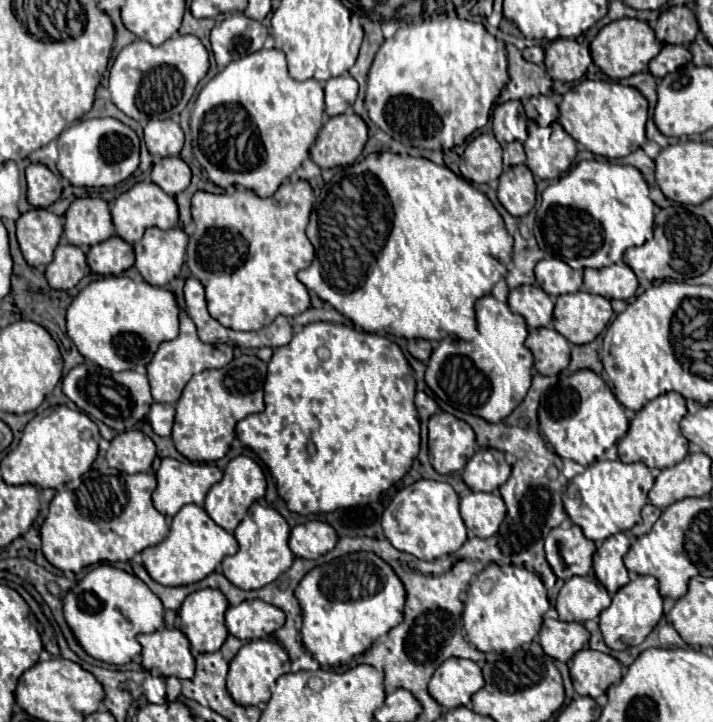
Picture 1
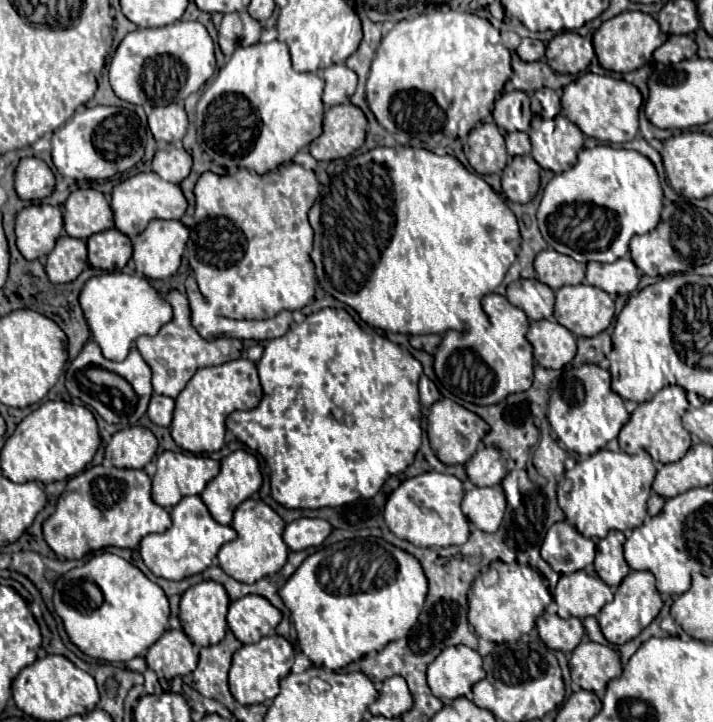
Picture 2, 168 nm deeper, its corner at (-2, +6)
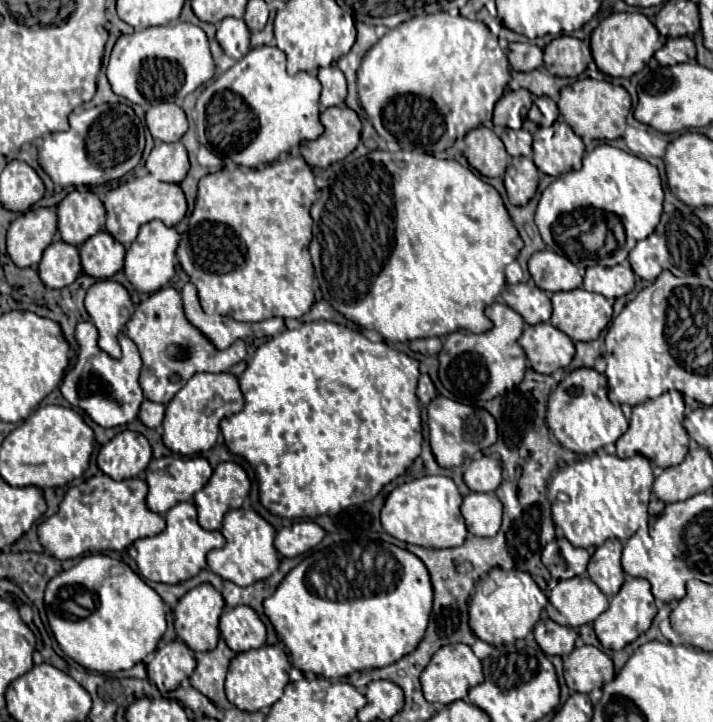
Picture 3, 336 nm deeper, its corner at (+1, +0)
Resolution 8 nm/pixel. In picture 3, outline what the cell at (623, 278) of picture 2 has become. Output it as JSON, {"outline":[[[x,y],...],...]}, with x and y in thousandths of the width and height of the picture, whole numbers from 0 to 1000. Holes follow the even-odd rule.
{"outline":[[[881,363],[867,368],[827,368],[819,380],[819,402],[830,402],[836,407],[847,407],[856,418],[870,410],[878,410],[889,399],[889,377]]]}

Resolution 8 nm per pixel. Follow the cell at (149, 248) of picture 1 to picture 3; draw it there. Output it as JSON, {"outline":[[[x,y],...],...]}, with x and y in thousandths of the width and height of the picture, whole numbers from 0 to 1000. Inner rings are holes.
{"outline":[[[224,305],[205,307],[196,316],[194,330],[180,341],[177,357],[174,357],[174,380],[194,404],[213,407],[213,404],[222,404],[230,393],[236,393],[236,388],[244,382],[250,335],[252,335],[252,324],[244,316],[230,313]]]}

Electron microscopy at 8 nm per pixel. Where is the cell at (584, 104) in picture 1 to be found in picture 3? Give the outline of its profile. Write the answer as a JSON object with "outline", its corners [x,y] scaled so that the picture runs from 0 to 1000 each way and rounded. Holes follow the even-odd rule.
{"outline":[[[816,108],[794,119],[783,139],[784,157],[802,175],[802,180],[808,180],[808,186],[813,186],[816,191],[830,191],[830,194],[872,191],[884,147],[886,147],[884,130],[872,119],[861,119],[850,111],[842,114],[830,108]]]}

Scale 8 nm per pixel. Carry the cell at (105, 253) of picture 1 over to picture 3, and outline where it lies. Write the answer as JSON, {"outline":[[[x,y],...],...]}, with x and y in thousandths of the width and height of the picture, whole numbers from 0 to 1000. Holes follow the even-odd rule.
{"outline":[[[137,321],[112,343],[115,374],[129,385],[157,385],[174,368],[174,341],[151,321]]]}

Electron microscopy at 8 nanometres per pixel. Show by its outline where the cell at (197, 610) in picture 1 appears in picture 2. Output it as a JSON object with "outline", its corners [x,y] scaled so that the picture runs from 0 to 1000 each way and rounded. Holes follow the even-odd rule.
{"outline":[[[299,803],[279,806],[254,825],[254,837],[251,837],[254,870],[265,881],[265,886],[279,898],[307,892],[318,875],[318,859],[316,859],[318,842],[321,842],[321,825],[310,809],[304,809]]]}

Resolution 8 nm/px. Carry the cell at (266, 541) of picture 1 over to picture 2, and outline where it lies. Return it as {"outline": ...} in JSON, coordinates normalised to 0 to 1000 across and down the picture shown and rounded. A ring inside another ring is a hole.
{"outline":[[[344,693],[332,706],[330,706],[330,717],[324,726],[332,737],[332,745],[327,751],[318,751],[304,773],[307,773],[307,784],[330,803],[341,806],[341,809],[355,809],[360,803],[366,803],[369,798],[386,795],[391,792],[405,770],[405,759],[403,753],[397,753],[397,731],[400,723],[397,717],[377,704],[369,693]]]}

